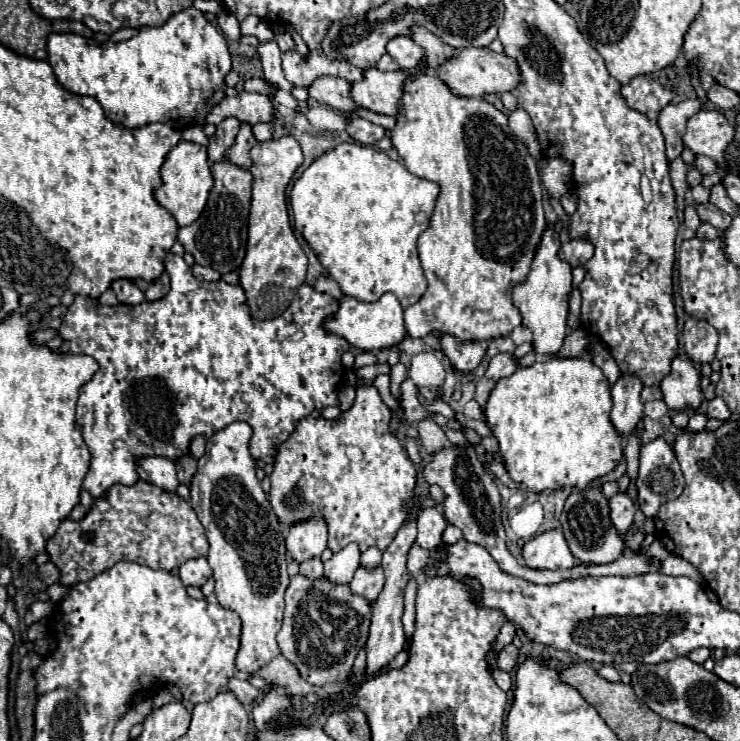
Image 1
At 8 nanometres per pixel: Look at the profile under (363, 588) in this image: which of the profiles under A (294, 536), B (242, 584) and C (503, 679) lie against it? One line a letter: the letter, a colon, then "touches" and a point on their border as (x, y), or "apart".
A: apart
B: apart
C: apart

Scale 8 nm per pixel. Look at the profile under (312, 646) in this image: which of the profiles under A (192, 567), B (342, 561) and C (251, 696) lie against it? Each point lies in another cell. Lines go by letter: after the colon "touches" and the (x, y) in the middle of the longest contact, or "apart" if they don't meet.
A: apart
B: touches (334, 582)
C: apart

